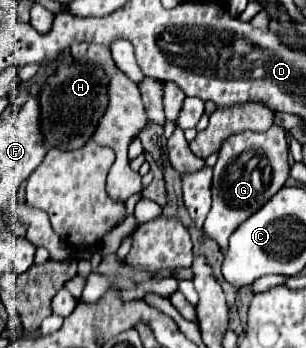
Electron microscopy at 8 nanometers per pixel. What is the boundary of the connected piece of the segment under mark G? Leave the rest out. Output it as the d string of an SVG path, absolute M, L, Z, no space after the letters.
M271 126L265 132L245 130L241 134L229 136L221 150L217 164L213 168L213 206L203 224L203 232L213 238L223 252L227 252L227 238L231 232L255 214L289 178L289 148L285 140L285 130Z

